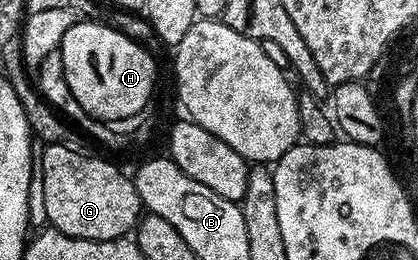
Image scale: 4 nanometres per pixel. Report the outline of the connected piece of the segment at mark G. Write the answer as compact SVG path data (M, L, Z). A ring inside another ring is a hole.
M54 146L46 154L43 171L45 200L48 217L55 229L91 242L126 242L135 239L150 214L139 181L100 158L83 158L78 151L70 146Z

